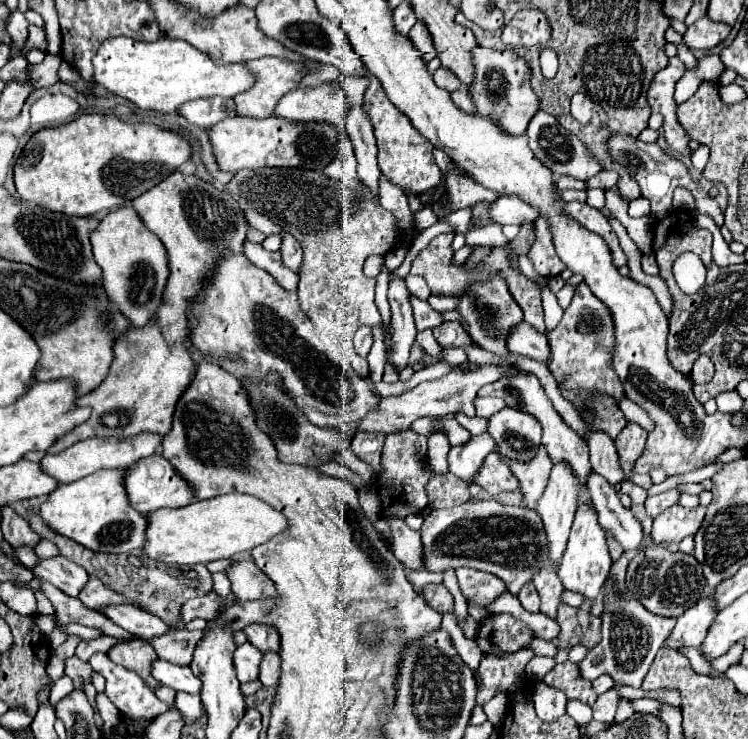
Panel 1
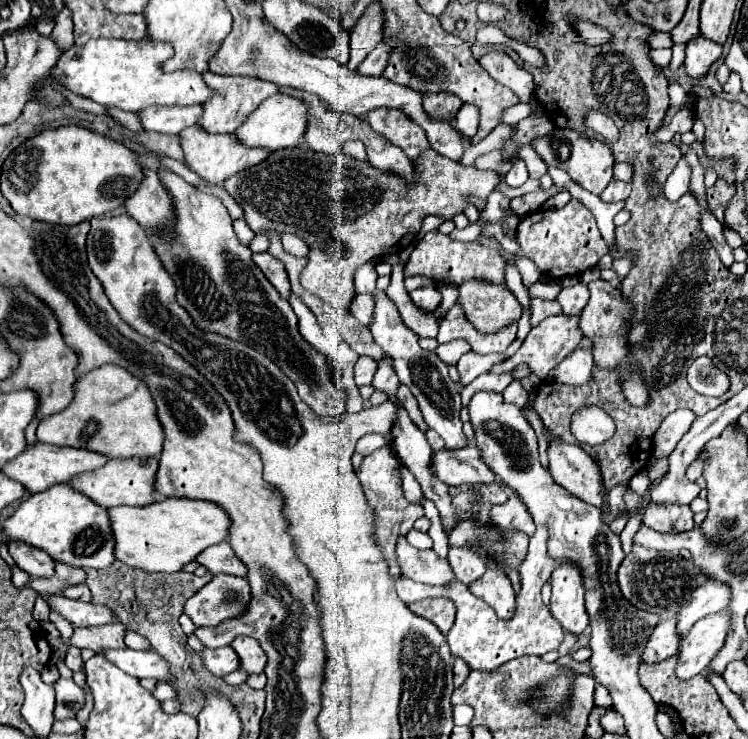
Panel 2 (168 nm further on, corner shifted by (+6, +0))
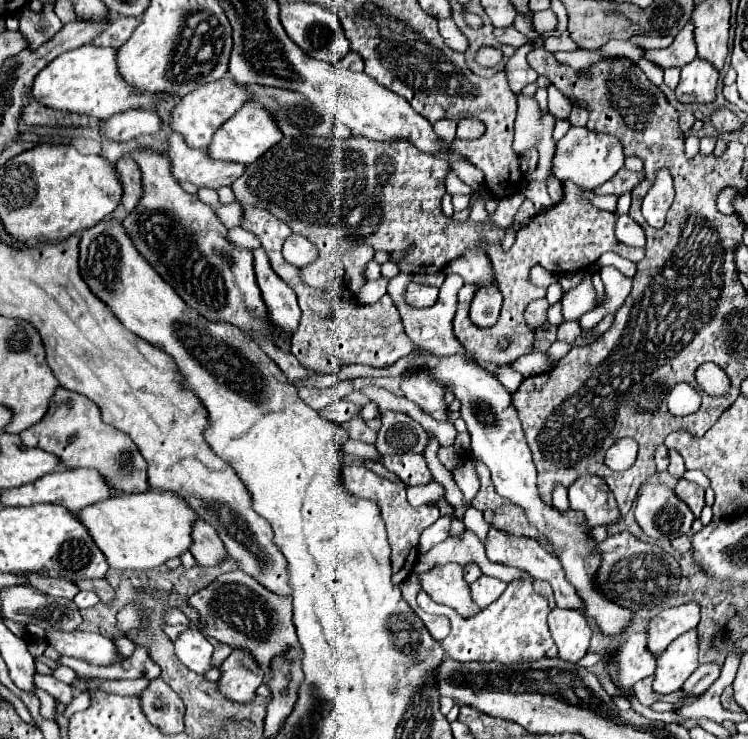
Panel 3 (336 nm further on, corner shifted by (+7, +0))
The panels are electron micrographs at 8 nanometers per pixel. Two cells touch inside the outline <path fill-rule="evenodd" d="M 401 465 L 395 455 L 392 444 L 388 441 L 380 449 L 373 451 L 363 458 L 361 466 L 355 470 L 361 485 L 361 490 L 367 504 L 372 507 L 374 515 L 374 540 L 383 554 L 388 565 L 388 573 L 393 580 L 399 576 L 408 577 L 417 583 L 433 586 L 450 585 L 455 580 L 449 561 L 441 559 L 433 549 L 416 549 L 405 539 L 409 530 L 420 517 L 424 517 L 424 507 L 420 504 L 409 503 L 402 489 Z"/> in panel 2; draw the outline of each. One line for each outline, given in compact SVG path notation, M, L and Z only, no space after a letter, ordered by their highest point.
M388 441L380 449L373 451L363 458L361 466L355 470L361 485L361 490L367 504L372 507L374 515L374 540L383 554L384 561L388 565L388 573L393 580L399 578L399 564L396 560L396 540L399 536L406 536L414 523L420 517L424 517L424 507L420 504L409 503L404 497L402 489L401 465L395 455L392 444Z
M405 536L396 540L396 560L400 576L408 577L417 583L433 586L450 585L455 580L449 561L441 559L433 549L416 549L407 543Z

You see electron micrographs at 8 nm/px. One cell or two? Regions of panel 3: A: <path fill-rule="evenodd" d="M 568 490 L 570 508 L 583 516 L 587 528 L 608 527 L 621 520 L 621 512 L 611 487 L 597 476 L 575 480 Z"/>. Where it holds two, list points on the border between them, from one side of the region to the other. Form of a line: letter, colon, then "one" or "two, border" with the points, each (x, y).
A: one

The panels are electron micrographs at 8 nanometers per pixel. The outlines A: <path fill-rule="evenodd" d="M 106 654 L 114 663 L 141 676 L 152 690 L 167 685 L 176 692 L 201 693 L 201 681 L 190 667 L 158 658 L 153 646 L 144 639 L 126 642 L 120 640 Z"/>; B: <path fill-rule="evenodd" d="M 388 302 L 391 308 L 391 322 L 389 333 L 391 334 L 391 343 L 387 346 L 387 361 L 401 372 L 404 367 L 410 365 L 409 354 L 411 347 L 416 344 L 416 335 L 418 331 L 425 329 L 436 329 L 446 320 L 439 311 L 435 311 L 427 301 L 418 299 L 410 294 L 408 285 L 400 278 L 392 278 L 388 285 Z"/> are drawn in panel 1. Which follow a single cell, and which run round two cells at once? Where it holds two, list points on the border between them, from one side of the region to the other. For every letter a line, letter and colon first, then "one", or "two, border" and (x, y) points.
A: two, border (158, 659), (151, 664), (149, 673), (160, 684)
B: two, border (410, 294), (408, 300), (414, 326), (418, 330)

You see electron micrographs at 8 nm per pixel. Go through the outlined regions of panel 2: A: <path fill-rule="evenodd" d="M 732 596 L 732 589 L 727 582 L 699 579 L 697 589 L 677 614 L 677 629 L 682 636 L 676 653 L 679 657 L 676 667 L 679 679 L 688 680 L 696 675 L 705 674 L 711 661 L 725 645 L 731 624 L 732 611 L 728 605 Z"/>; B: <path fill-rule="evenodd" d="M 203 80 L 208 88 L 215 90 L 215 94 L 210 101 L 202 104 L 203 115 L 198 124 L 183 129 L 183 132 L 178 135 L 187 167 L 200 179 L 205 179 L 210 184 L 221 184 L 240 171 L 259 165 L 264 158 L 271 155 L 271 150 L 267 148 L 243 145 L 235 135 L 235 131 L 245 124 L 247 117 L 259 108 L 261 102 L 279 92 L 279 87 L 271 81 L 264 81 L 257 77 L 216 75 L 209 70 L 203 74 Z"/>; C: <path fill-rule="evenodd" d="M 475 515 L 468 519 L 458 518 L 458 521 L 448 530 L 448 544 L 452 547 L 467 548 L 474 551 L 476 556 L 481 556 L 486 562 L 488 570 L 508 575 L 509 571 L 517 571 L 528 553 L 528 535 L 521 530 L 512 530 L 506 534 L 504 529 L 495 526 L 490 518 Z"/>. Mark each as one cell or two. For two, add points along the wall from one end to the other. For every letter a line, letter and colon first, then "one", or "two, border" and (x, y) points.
A: two, border (727, 608), (725, 607), (703, 616), (683, 636)
B: two, border (198, 123), (211, 132), (234, 132)
C: one

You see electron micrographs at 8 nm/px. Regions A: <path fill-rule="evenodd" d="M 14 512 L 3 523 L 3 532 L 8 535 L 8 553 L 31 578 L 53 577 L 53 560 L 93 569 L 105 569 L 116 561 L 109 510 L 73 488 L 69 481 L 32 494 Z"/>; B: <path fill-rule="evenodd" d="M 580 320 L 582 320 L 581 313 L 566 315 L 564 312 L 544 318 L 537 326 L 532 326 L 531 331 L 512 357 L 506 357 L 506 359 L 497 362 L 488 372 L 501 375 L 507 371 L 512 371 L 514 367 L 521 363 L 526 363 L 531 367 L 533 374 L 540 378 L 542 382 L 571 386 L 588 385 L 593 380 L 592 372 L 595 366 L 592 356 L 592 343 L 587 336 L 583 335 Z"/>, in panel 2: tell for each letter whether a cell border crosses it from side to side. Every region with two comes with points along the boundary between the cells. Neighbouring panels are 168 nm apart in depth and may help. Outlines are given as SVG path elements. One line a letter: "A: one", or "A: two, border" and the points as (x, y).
A: two, border (8, 541), (10, 539), (20, 540), (39, 547), (52, 560)
B: two, border (584, 336), (580, 343), (541, 379)

